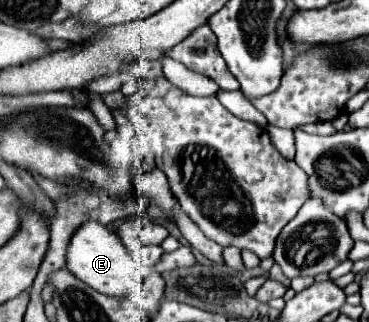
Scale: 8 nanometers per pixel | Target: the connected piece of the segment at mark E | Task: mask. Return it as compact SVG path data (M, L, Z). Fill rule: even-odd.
M98 222L82 224L72 236L68 244L68 270L96 292L114 298L124 298L132 290L142 288L142 278L136 270L136 262L132 260L132 256L124 248L120 238Z

